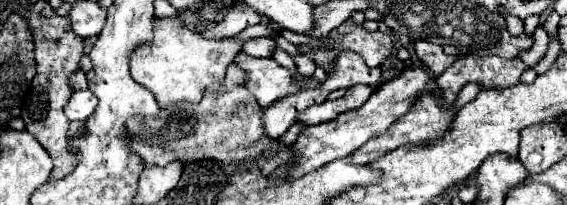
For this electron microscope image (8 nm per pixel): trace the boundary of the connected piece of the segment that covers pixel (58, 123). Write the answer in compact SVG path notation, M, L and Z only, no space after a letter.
M73 31L63 33L65 37L41 37L39 43L35 41L35 61L37 61L37 75L31 83L31 97L25 107L23 107L23 121L25 129L37 137L37 141L47 149L47 153L53 157L53 171L49 175L49 181L63 179L69 175L77 163L77 155L69 151L69 139L67 139L67 129L69 129L69 119L63 113L65 103L69 101L69 95L73 89L67 83L69 73L73 73L79 67L79 59L83 55L83 39L75 35Z

